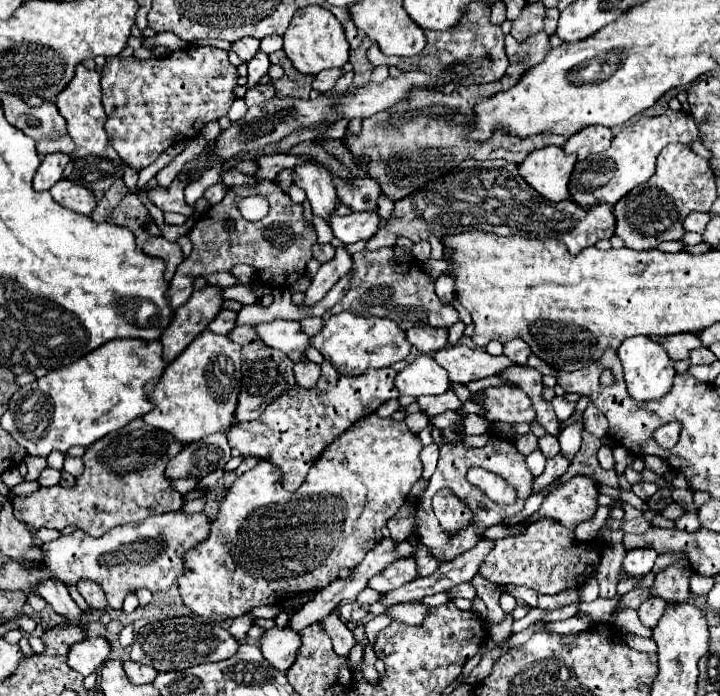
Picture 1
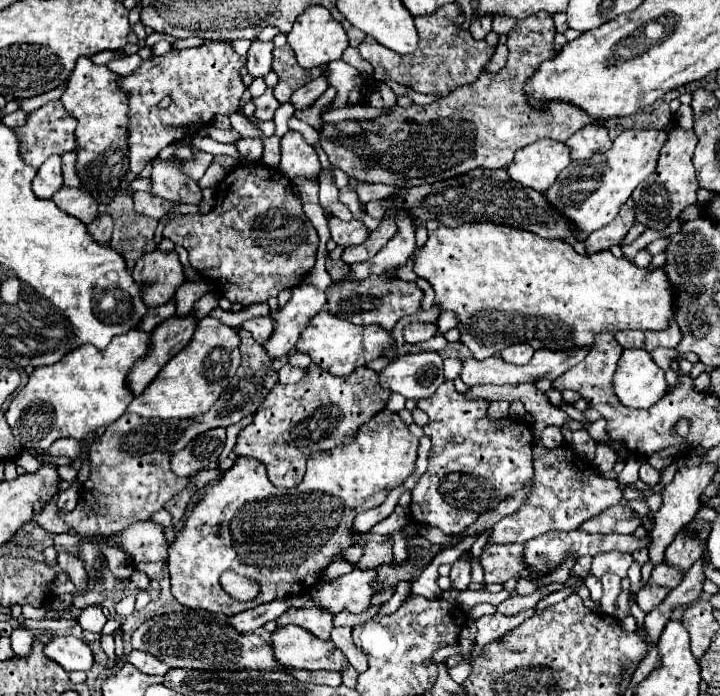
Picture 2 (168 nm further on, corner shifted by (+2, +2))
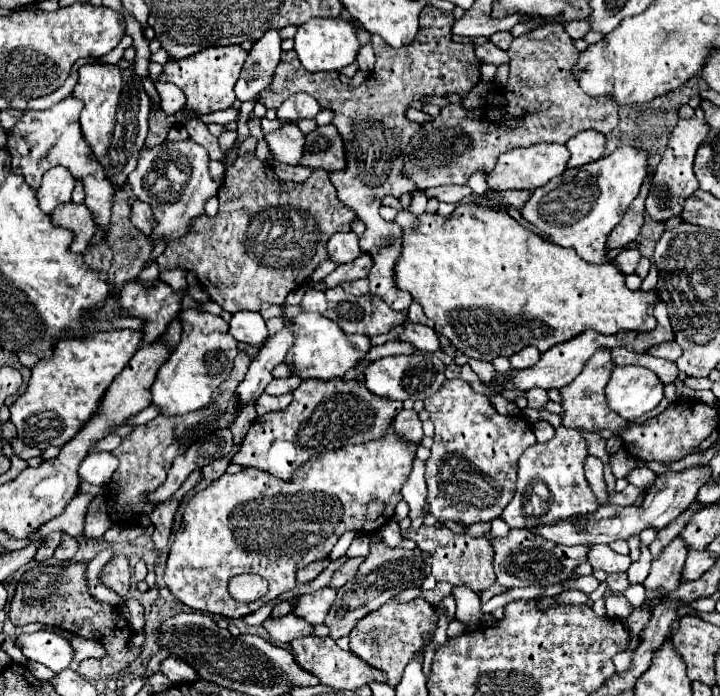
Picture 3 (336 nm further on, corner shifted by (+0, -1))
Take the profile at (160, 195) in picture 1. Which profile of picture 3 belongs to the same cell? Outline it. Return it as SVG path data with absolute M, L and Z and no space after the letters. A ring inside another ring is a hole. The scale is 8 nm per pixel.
M134 200L132 202L132 224L140 230L140 232L144 232L144 234L150 234L152 230L154 230L154 224L156 220L154 220L154 216L152 216L152 208L150 208L150 204L146 204L146 202L142 202L142 200Z

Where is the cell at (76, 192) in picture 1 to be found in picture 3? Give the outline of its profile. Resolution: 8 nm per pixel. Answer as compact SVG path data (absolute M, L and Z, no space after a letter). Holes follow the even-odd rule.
M64 202L58 204L52 212L52 220L58 226L64 226L68 230L72 230L74 234L74 242L72 242L72 252L82 254L86 250L86 246L90 244L92 236L96 234L98 226L92 220L94 216L90 214L90 210L84 204L76 204L76 202Z

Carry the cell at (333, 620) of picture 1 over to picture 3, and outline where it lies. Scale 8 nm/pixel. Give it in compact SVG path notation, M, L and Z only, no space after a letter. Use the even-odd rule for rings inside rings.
M294 612L278 618L278 620L266 620L264 628L270 632L270 638L276 642L290 642L298 636L306 636L314 632L314 626L296 616Z

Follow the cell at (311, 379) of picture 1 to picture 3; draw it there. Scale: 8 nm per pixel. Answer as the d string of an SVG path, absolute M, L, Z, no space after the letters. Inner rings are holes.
M298 376L276 378L276 380L270 382L270 386L266 386L266 394L270 394L270 396L282 396L282 394L294 392L300 384L302 384L302 378L298 378Z

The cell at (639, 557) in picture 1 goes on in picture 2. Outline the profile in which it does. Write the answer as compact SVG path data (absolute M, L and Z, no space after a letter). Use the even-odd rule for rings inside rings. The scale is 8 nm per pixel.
M620 551L596 555L592 561L592 575L602 577L604 573L616 573L620 577L626 577L626 571L632 565L632 561L634 559L630 553L620 553Z

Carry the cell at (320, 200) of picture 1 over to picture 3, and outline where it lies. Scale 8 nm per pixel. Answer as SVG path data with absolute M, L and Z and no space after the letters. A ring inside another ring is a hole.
M284 124L282 128L264 136L264 140L266 140L274 160L278 160L282 164L290 164L290 166L300 164L306 136L300 132L300 128L296 124Z

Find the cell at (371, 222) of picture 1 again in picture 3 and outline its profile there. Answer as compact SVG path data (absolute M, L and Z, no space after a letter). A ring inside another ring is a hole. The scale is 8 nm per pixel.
M336 232L328 240L328 256L332 260L336 260L338 264L350 262L350 260L358 258L360 254L362 254L362 250L358 246L358 234L354 234L354 232Z

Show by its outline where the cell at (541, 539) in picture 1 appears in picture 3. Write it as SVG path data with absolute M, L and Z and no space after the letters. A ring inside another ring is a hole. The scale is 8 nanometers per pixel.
M420 526L418 530L408 530L402 534L404 538L410 538L418 544L420 550L430 552L434 556L432 560L432 576L440 582L450 582L450 584L466 584L474 592L482 592L490 588L496 582L496 574L492 570L492 560L494 560L494 550L492 544L486 536L482 538L472 538L468 534L452 534L446 526L444 528L434 528L434 526Z

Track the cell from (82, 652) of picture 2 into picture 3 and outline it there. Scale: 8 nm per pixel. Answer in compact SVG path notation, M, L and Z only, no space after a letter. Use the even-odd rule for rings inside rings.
M52 632L22 634L16 642L28 660L40 662L55 673L69 668L74 657L72 644L66 638L52 634Z

